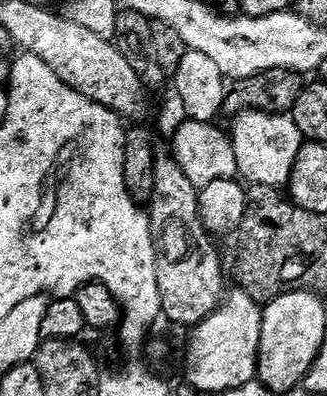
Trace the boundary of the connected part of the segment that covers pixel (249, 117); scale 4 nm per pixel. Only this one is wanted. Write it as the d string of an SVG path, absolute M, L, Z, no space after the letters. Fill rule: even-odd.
M238 112L232 117L231 139L237 163L237 176L250 180L250 185L280 189L288 185L293 163L303 143L301 132L294 125L292 115L271 112Z

